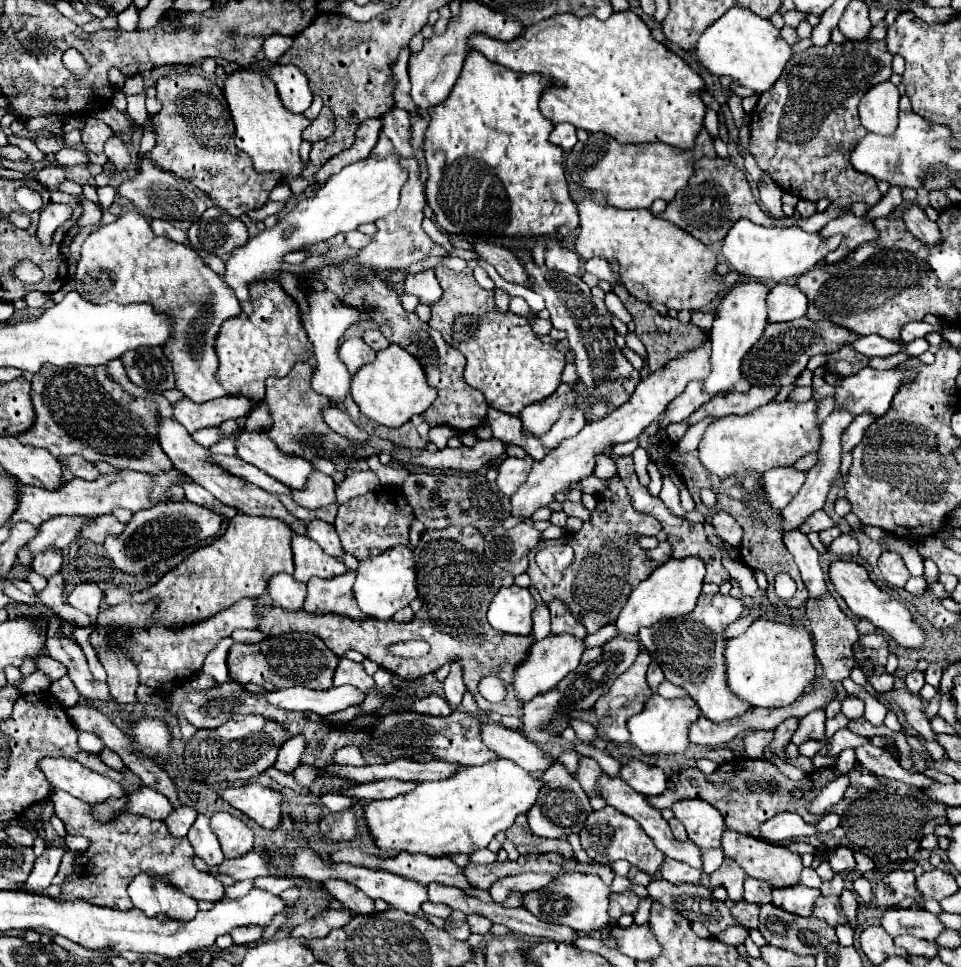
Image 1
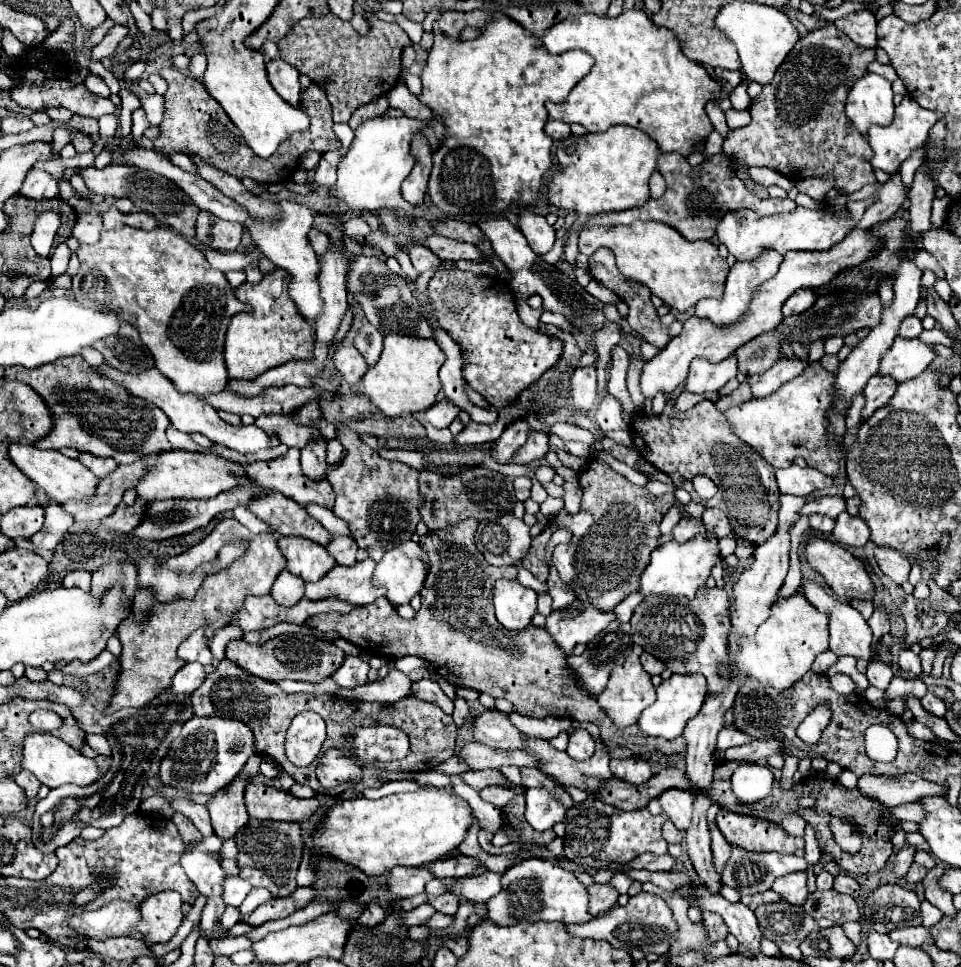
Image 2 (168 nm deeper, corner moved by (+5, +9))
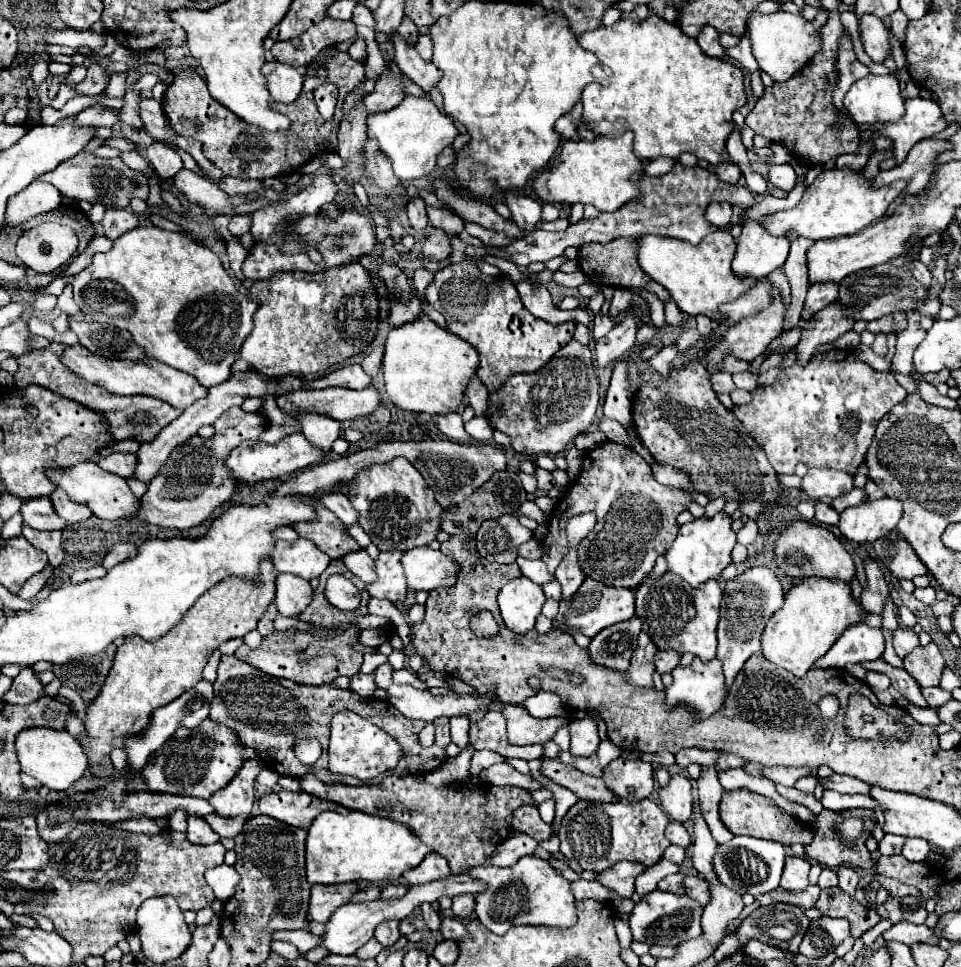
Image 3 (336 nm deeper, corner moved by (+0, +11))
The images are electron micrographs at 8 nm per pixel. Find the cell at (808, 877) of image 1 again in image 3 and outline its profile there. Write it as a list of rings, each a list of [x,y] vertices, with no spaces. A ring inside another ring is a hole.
[[[733,837],[731,841],[717,845],[713,855],[713,871],[717,879],[739,895],[751,893],[753,897],[769,893],[779,887],[781,871],[785,865],[785,847],[775,841],[765,841],[757,837]]]

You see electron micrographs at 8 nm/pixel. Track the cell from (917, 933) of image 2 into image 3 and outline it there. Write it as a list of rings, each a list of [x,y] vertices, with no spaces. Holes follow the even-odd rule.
[[[899,921],[895,923],[889,931],[883,933],[885,941],[899,941],[905,945],[913,945],[913,943],[929,943],[929,945],[937,945],[939,937],[933,933],[933,929],[929,929],[927,925],[913,925],[909,921]]]

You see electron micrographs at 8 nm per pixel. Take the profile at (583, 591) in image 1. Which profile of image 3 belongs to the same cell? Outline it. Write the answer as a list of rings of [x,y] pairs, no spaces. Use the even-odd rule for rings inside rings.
[[[607,441],[603,445],[597,445],[595,449],[585,451],[583,455],[585,457],[581,465],[581,475],[559,501],[573,505],[559,505],[553,511],[547,525],[549,533],[543,539],[541,559],[553,573],[569,547],[565,535],[565,519],[575,513],[593,511],[597,515],[597,525],[579,547],[579,565],[583,573],[607,585],[635,589],[651,573],[655,559],[667,553],[667,549],[675,541],[679,531],[675,519],[683,509],[687,509],[693,497],[681,489],[659,485],[653,479],[651,467],[631,447]],[[627,537],[631,549],[623,549],[627,547]]]

